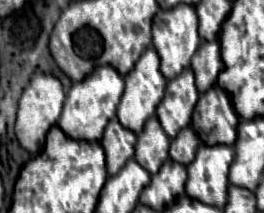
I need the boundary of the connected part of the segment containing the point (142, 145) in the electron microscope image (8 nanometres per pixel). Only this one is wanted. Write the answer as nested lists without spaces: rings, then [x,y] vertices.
[[[151,117],[145,123],[145,129],[141,135],[137,135],[135,145],[135,161],[143,163],[151,175],[159,171],[159,167],[169,159],[169,137],[161,129],[157,117]]]

